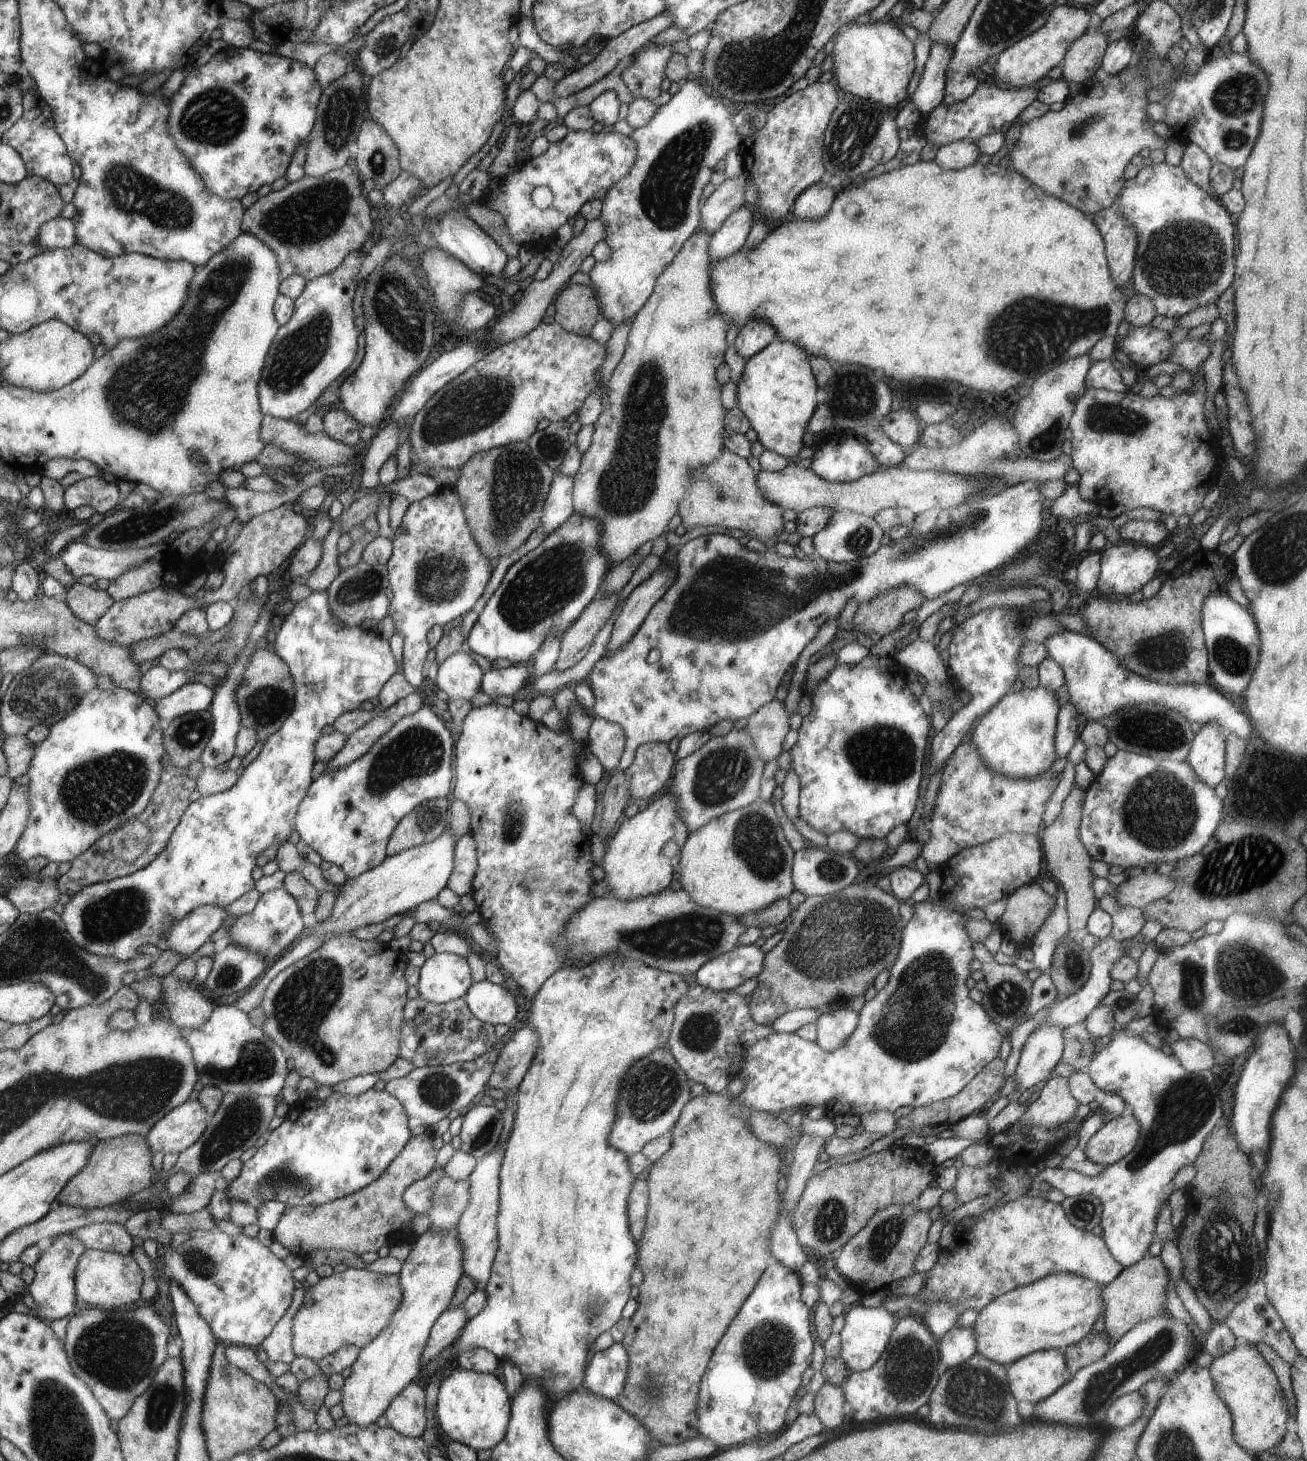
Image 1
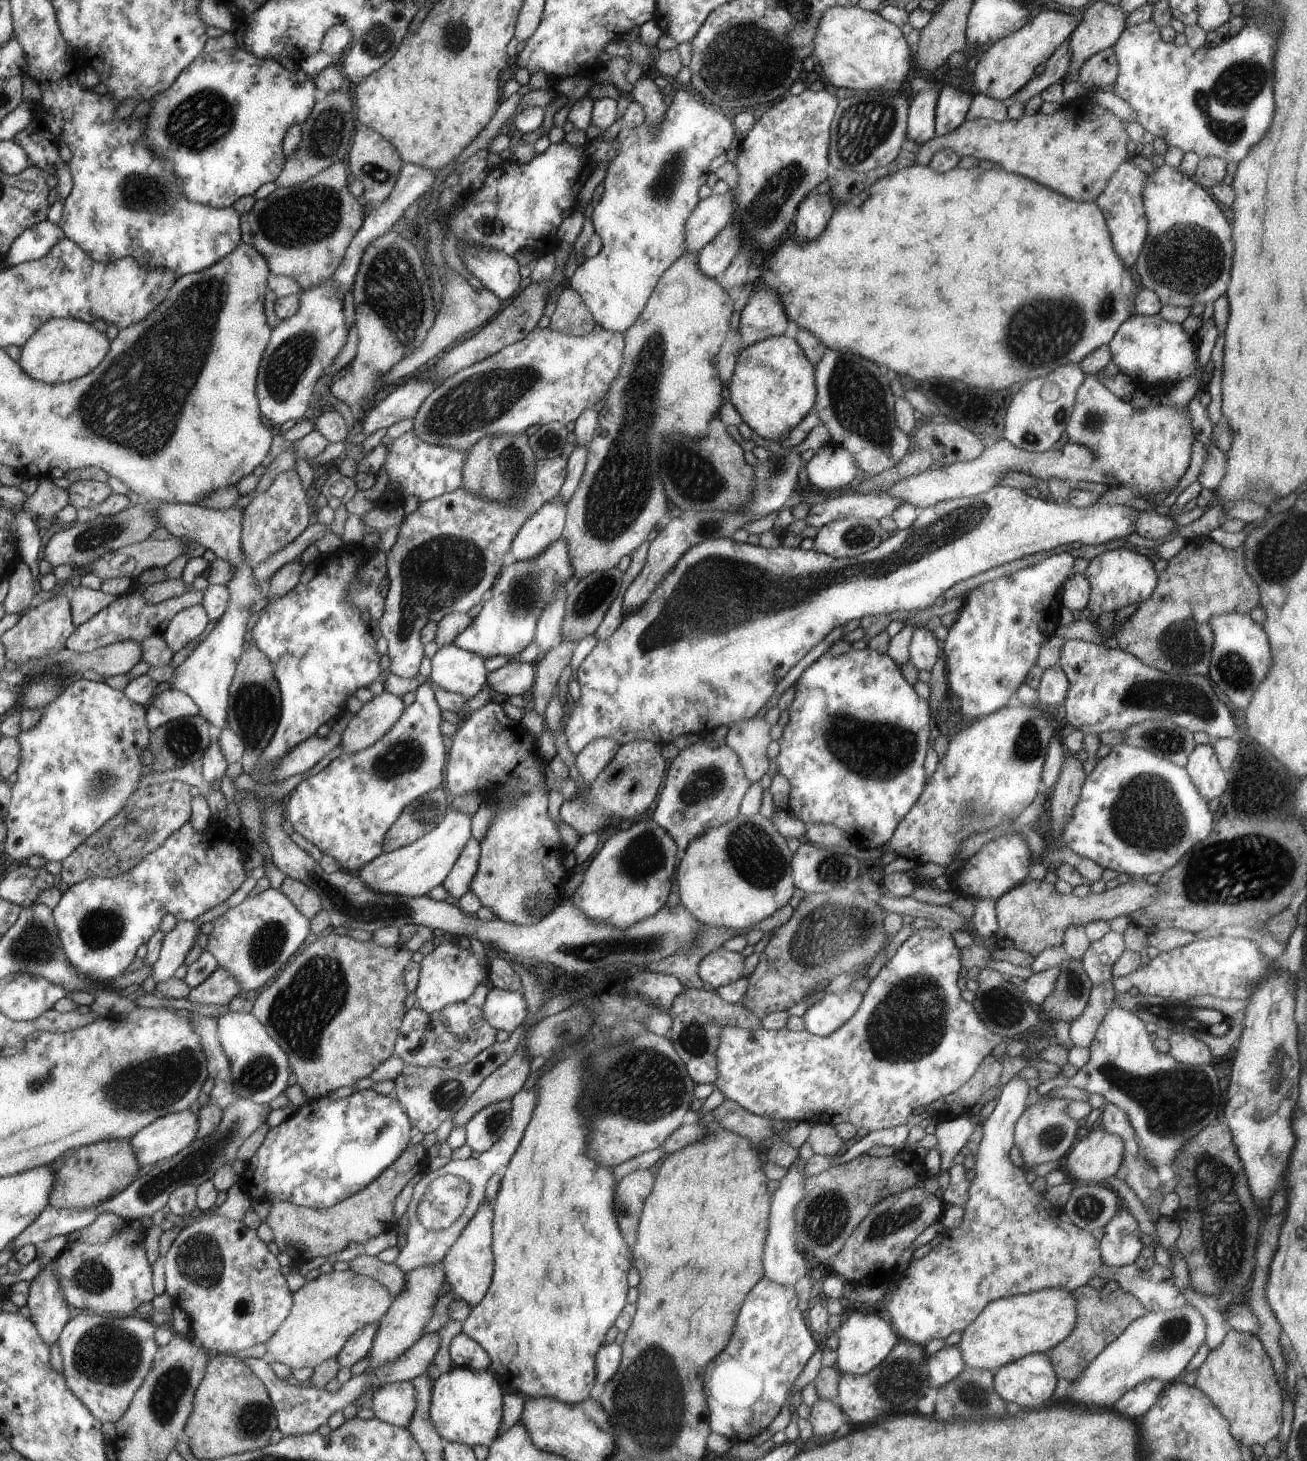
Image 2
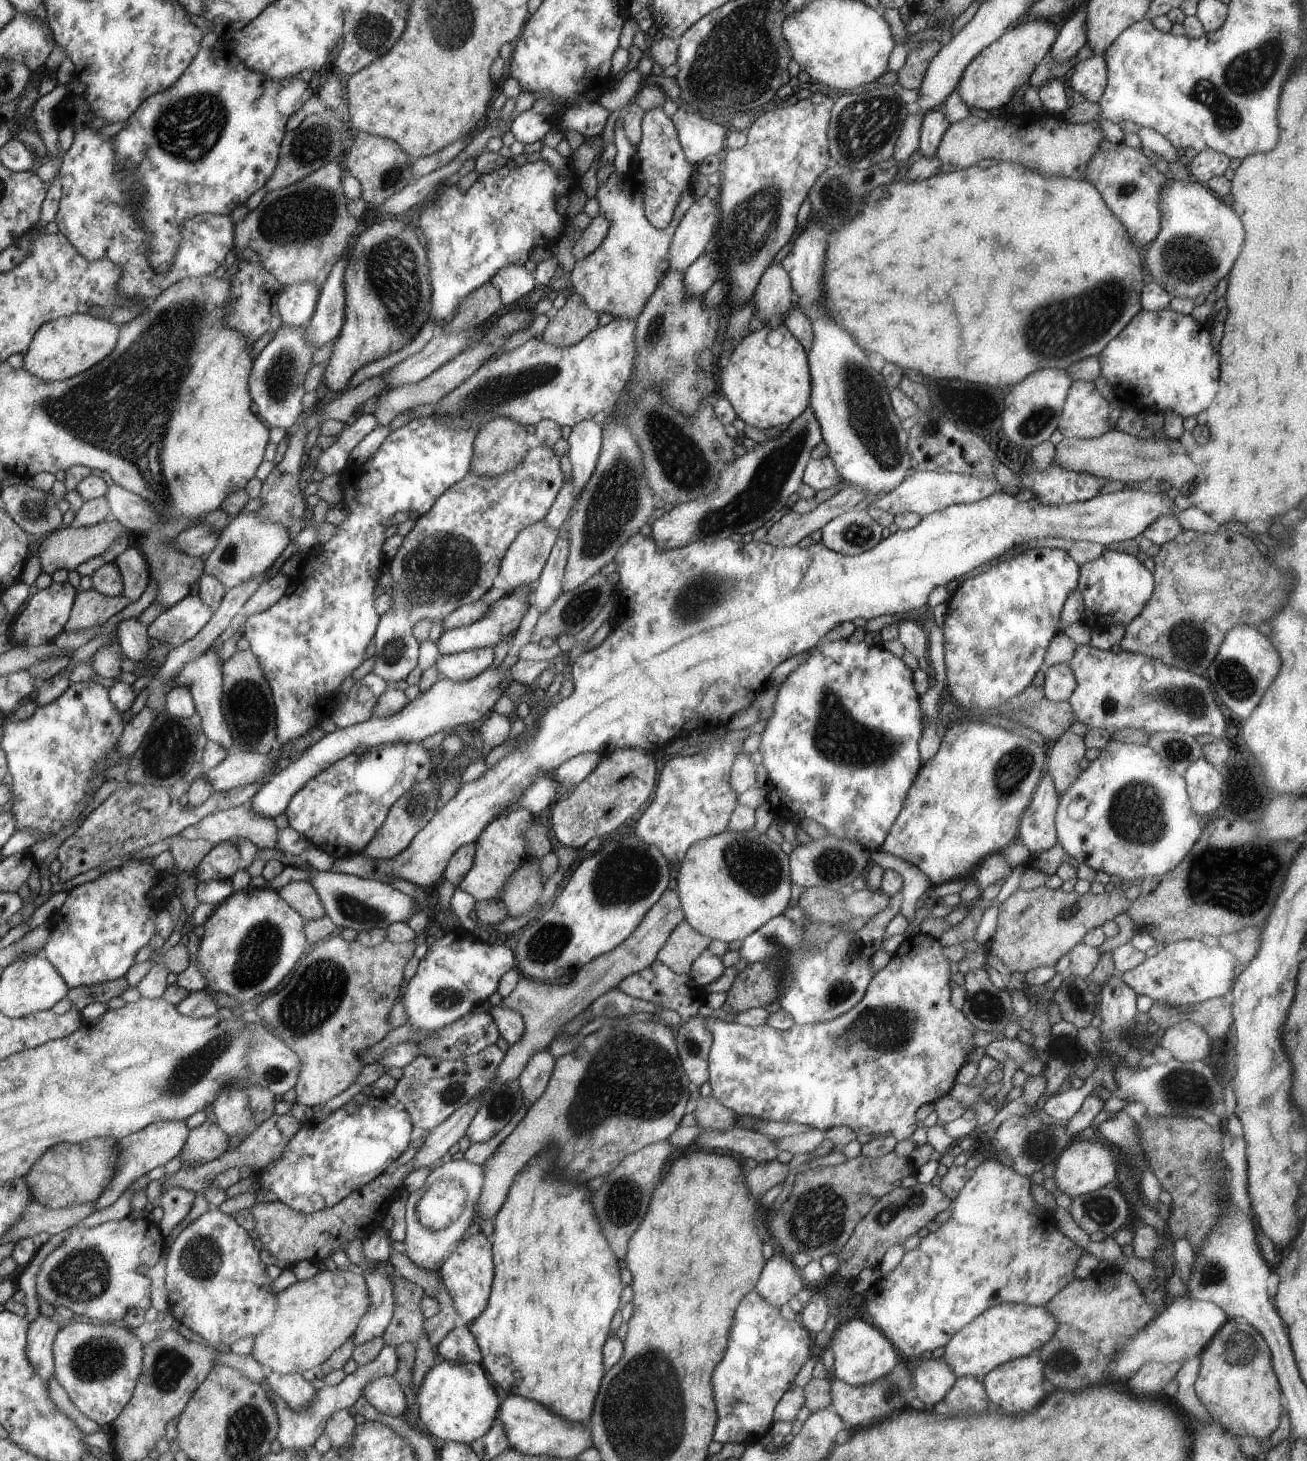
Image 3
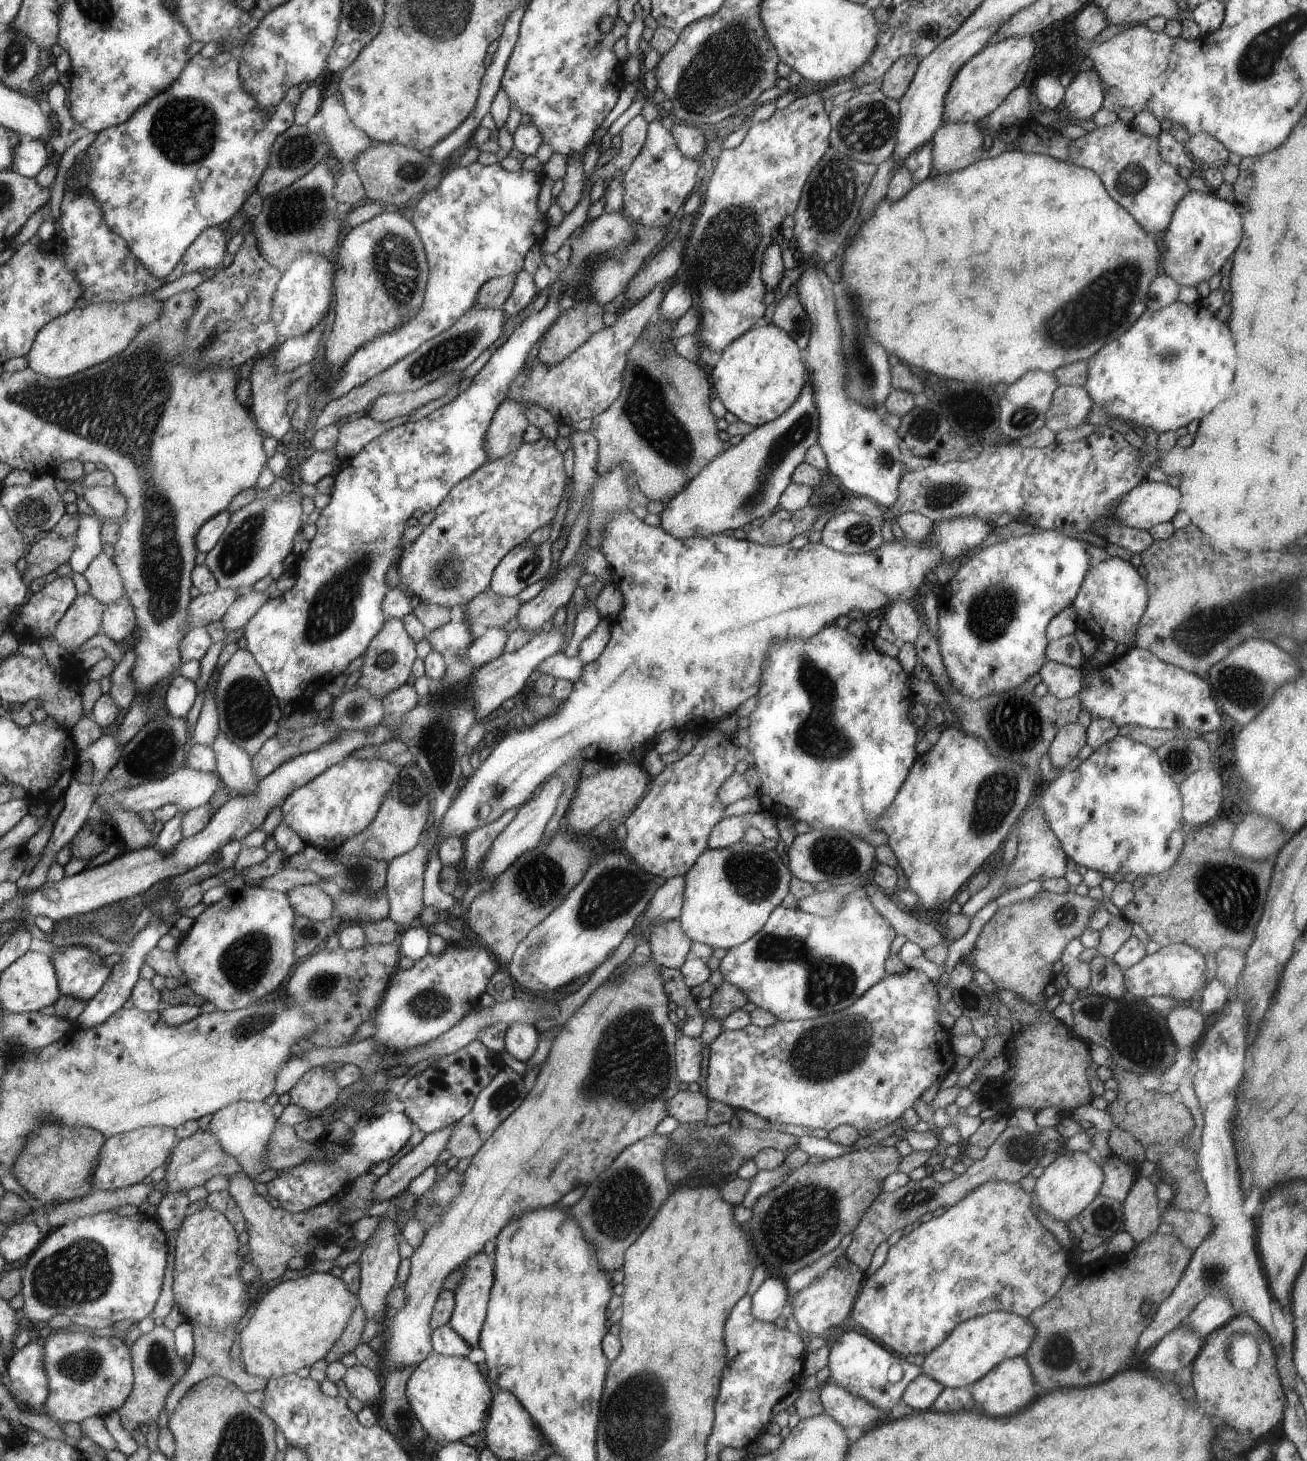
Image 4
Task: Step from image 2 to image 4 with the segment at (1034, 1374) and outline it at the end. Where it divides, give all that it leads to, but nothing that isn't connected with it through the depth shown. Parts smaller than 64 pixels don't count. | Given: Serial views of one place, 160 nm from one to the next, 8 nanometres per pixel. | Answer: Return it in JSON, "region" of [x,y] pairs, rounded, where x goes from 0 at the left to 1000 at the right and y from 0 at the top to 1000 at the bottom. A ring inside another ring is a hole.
{"region":[[[783,929],[767,931],[741,950],[748,961],[751,961],[753,966],[756,966],[757,969],[773,969],[785,964],[796,953],[794,948],[791,946],[790,938]]]}

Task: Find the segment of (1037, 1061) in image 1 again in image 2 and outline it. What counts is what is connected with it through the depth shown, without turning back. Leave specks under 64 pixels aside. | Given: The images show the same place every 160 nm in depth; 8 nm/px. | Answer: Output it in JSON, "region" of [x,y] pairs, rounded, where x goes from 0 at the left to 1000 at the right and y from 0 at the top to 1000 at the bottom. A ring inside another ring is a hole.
{"region":[[[780,736],[775,737],[769,743],[766,743],[765,749],[764,751],[764,754],[762,754],[762,758],[760,761],[757,763],[756,767],[751,769],[753,776],[751,780],[748,784],[748,787],[746,791],[746,799],[744,799],[747,802],[746,806],[744,808],[741,813],[741,819],[737,825],[738,832],[736,837],[733,841],[727,841],[722,845],[721,845],[721,849],[719,851],[716,854],[714,854],[709,859],[708,859],[704,862],[698,862],[695,864],[695,867],[686,874],[686,882],[682,885],[682,887],[680,889],[678,889],[677,887],[675,890],[676,894],[679,897],[681,901],[682,901],[682,908],[686,908],[686,910],[688,911],[689,916],[693,916],[698,918],[699,919],[707,921],[710,920],[712,917],[715,916],[724,916],[727,913],[731,911],[737,911],[741,906],[744,905],[749,899],[753,897],[753,895],[759,890],[768,888],[774,888],[780,886],[785,886],[789,884],[793,884],[797,882],[801,882],[813,882],[818,884],[823,883],[824,882],[829,881],[832,879],[834,875],[837,874],[842,874],[846,877],[849,876],[852,876],[855,877],[857,882],[861,885],[865,885],[866,887],[868,887],[873,892],[874,894],[878,897],[878,898],[883,897],[897,897],[901,896],[905,896],[908,894],[909,891],[907,889],[907,887],[904,884],[898,880],[897,875],[897,869],[896,868],[893,869],[888,867],[886,864],[881,866],[881,868],[878,870],[872,869],[868,865],[862,866],[859,867],[850,867],[846,867],[843,862],[843,859],[842,858],[841,849],[837,847],[836,844],[825,841],[819,835],[819,833],[813,829],[811,826],[807,826],[802,822],[798,817],[792,816],[788,810],[785,808],[785,805],[783,802],[780,799],[777,798],[771,789],[773,786],[777,784],[776,783],[776,771],[777,767],[782,762],[786,759],[785,754],[787,754],[787,750],[788,750],[788,743],[787,743],[787,739],[781,738]]]}

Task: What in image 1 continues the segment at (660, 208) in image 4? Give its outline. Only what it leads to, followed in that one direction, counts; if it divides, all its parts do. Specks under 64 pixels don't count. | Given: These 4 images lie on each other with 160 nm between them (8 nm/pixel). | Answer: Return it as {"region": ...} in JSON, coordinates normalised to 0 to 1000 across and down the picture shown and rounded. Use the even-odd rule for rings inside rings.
{"region":[[[495,29],[474,50],[477,57],[485,67],[495,67],[503,69],[505,57],[510,53],[510,42],[513,41],[514,30]]]}

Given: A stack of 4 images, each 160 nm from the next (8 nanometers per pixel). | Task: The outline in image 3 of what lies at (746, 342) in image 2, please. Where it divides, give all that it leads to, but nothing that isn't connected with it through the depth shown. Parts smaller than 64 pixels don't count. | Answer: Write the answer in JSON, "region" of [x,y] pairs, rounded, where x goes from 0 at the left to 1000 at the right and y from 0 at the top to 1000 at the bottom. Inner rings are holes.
{"region":[[[591,181],[588,182],[575,207],[580,211],[579,216],[583,219],[597,221],[607,209],[607,201],[603,186],[597,181]]]}

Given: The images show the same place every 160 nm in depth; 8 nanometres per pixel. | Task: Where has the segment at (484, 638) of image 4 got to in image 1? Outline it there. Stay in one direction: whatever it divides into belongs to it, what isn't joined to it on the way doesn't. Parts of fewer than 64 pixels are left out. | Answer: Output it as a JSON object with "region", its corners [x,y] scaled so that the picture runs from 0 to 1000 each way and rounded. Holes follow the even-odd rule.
{"region":[[[352,445],[336,456],[333,467],[344,478],[360,480],[367,473],[370,461],[358,446]]]}

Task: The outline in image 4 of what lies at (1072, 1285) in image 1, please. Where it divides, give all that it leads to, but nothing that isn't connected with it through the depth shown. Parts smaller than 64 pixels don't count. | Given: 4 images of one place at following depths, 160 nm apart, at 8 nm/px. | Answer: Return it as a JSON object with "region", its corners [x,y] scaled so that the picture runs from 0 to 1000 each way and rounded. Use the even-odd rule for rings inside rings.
{"region":[[[761,897],[734,906],[712,927],[708,928],[706,940],[720,946],[723,950],[743,949],[764,933],[783,929],[793,916],[793,909],[785,901]]]}

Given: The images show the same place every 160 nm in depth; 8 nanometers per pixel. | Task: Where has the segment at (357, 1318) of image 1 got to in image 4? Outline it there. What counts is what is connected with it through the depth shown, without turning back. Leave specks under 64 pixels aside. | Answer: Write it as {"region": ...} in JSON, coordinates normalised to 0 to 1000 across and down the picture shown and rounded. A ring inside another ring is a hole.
{"region":[[[239,871],[226,876],[212,878],[205,883],[197,893],[194,893],[194,898],[190,906],[181,913],[184,923],[184,932],[190,940],[207,945],[228,940],[231,936],[238,936],[243,931],[249,929],[259,916],[262,914],[269,897],[272,895],[274,889],[262,875],[254,873],[252,871]]]}

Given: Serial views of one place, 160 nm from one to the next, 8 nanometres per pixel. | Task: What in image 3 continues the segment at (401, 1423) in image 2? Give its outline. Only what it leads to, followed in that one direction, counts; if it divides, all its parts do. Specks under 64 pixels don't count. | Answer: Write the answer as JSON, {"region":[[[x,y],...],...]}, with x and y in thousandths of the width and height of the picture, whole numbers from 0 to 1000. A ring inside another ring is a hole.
{"region":[[[291,942],[279,947],[278,956],[292,968],[309,970],[311,967],[311,954],[301,943]]]}

